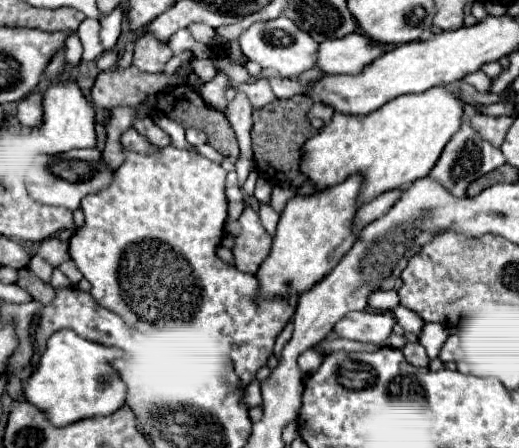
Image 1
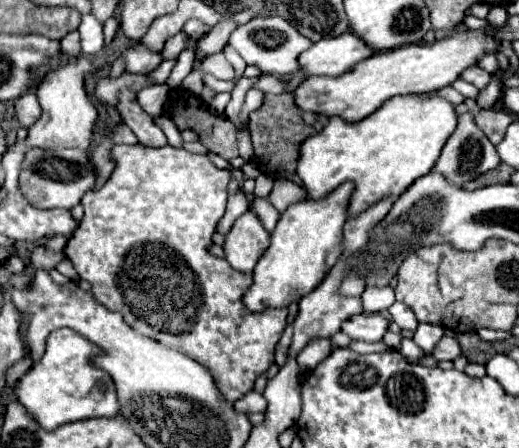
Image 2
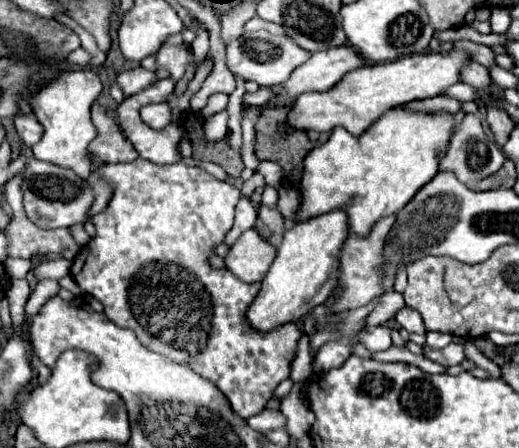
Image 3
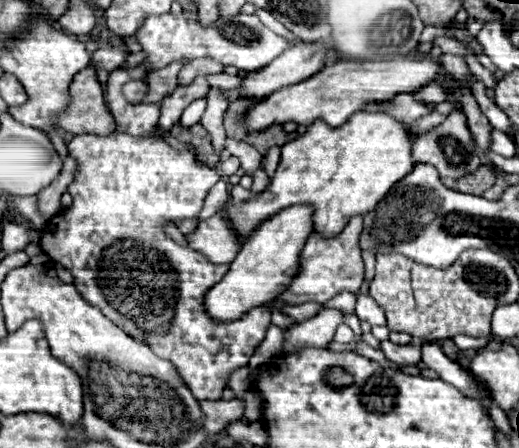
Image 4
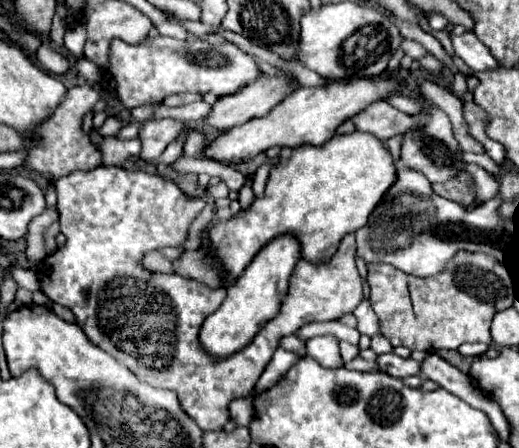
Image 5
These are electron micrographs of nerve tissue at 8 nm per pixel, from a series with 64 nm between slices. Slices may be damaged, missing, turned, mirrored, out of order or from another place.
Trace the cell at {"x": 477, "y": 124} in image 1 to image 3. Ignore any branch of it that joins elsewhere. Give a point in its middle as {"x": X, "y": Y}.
{"x": 499, "y": 123}

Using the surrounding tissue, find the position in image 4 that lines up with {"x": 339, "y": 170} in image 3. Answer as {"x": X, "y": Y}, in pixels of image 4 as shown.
{"x": 318, "y": 161}

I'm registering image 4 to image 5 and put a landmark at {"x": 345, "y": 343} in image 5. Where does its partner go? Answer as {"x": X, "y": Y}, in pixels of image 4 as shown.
{"x": 342, "y": 326}

